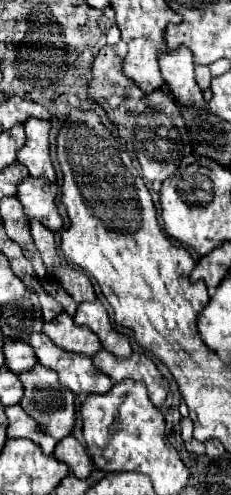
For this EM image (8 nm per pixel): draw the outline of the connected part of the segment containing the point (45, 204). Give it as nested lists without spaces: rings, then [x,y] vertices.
[[[25,178],[17,186],[17,198],[25,208],[25,214],[29,218],[35,218],[49,230],[61,230],[63,228],[63,218],[57,210],[55,204],[57,196],[57,186],[49,184],[45,178]]]

